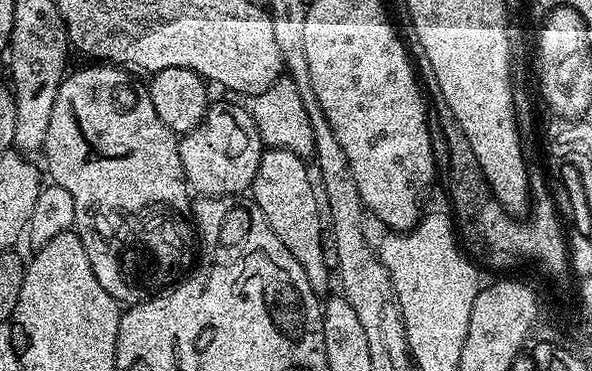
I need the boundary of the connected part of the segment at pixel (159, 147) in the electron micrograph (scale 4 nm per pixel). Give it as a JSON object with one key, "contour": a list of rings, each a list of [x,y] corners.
{"contour":[[[96,62],[91,66],[93,68],[80,68],[77,72],[69,71],[60,83],[58,98],[54,102],[54,110],[50,114],[50,126],[46,130],[46,142],[42,149],[42,157],[44,156],[45,162],[48,163],[48,172],[52,175],[50,177],[51,183],[62,186],[62,190],[67,190],[70,193],[70,198],[74,198],[74,214],[76,215],[74,231],[80,237],[82,246],[86,246],[90,266],[94,266],[94,278],[98,278],[98,282],[102,282],[102,290],[106,290],[106,294],[110,294],[121,305],[131,306],[132,296],[136,296],[136,292],[128,285],[121,283],[120,272],[116,272],[116,264],[112,264],[112,220],[116,220],[116,216],[120,216],[120,212],[136,212],[136,208],[140,208],[140,204],[152,204],[152,200],[164,200],[164,204],[176,204],[176,207],[184,207],[190,201],[190,189],[182,166],[180,141],[177,133],[172,132],[170,126],[166,126],[166,122],[162,122],[162,118],[158,118],[158,110],[154,110],[149,85],[147,83],[139,84],[132,77],[135,75],[131,71],[120,66],[113,66],[107,62]]]}

